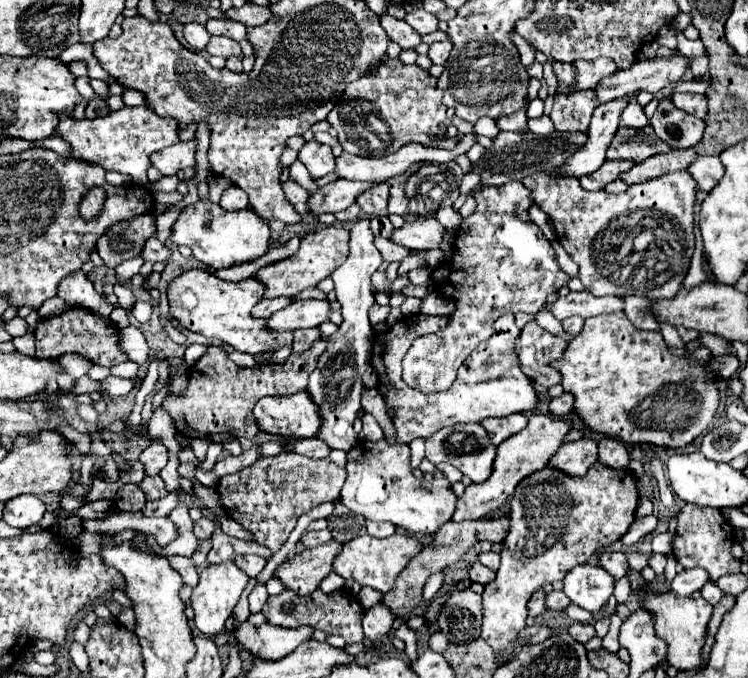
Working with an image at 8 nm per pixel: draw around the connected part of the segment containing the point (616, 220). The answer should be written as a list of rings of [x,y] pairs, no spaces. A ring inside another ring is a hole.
[[[549,168],[545,172],[535,172],[527,176],[523,182],[525,188],[531,190],[533,200],[539,208],[551,218],[559,244],[567,250],[567,254],[579,264],[579,280],[585,290],[593,296],[645,296],[649,300],[673,298],[687,276],[689,262],[695,250],[695,234],[693,234],[693,208],[697,196],[697,182],[687,170],[671,172],[653,180],[645,180],[629,186],[621,194],[585,192],[575,176],[557,176],[557,168]],[[643,232],[655,232],[655,244],[633,244],[635,238]]]

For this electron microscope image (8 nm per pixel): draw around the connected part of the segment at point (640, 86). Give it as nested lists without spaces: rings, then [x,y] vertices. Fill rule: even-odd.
[[[681,54],[671,60],[667,58],[637,60],[631,68],[617,70],[615,74],[603,78],[597,84],[597,88],[593,88],[593,92],[601,104],[639,90],[647,90],[655,94],[661,88],[679,82],[687,68],[689,68],[689,62]]]

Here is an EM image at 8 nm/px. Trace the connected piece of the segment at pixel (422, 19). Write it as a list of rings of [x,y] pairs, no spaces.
[[[419,8],[419,10],[413,10],[411,14],[407,14],[405,16],[405,20],[407,20],[407,24],[411,24],[421,36],[425,36],[425,34],[431,34],[431,32],[435,32],[435,30],[439,30],[439,20],[437,20],[437,16],[435,14],[429,14],[429,12],[425,12],[423,8]]]

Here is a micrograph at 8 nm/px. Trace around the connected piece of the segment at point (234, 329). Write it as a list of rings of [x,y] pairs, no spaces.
[[[193,268],[177,276],[171,286],[167,288],[171,316],[177,318],[185,328],[205,334],[207,338],[221,338],[225,344],[233,346],[239,352],[261,354],[261,352],[275,352],[283,346],[291,346],[293,332],[275,332],[267,328],[267,320],[253,318],[251,308],[263,300],[265,284],[257,278],[245,278],[241,282],[227,282],[209,274],[203,268]]]

